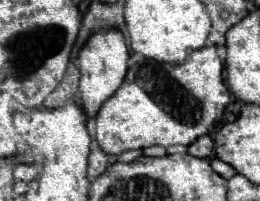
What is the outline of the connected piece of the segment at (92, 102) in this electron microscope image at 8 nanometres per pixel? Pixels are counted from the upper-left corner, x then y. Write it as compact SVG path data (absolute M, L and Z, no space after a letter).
M104 30L104 32L96 32L88 44L80 50L80 72L82 72L82 80L80 80L80 106L82 106L82 114L90 120L98 114L98 110L102 108L102 104L116 94L116 90L120 88L124 76L126 76L126 68L128 68L128 46L124 42L124 36L118 30Z

